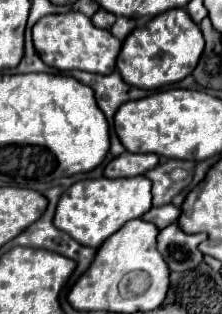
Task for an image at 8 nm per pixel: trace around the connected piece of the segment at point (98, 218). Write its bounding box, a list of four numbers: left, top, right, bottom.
[53,176,151,248]

